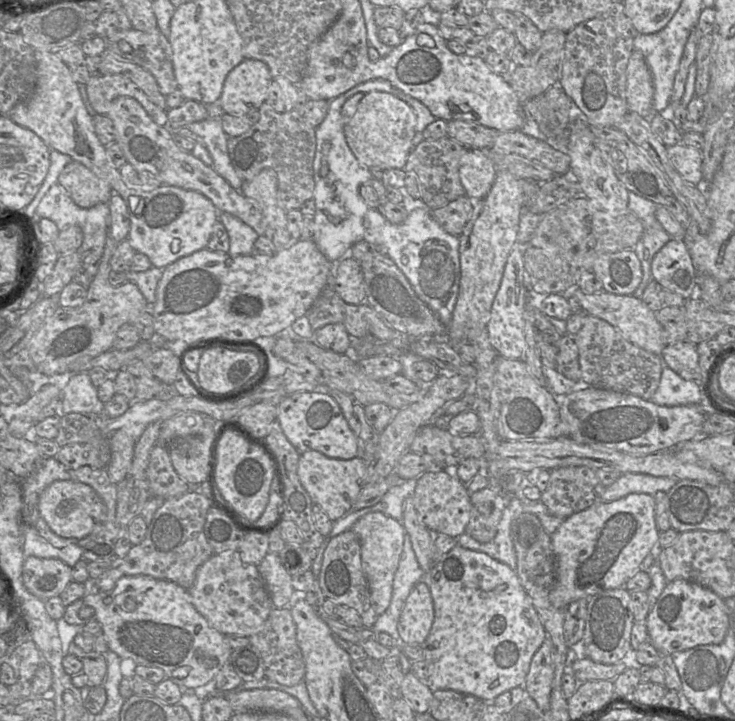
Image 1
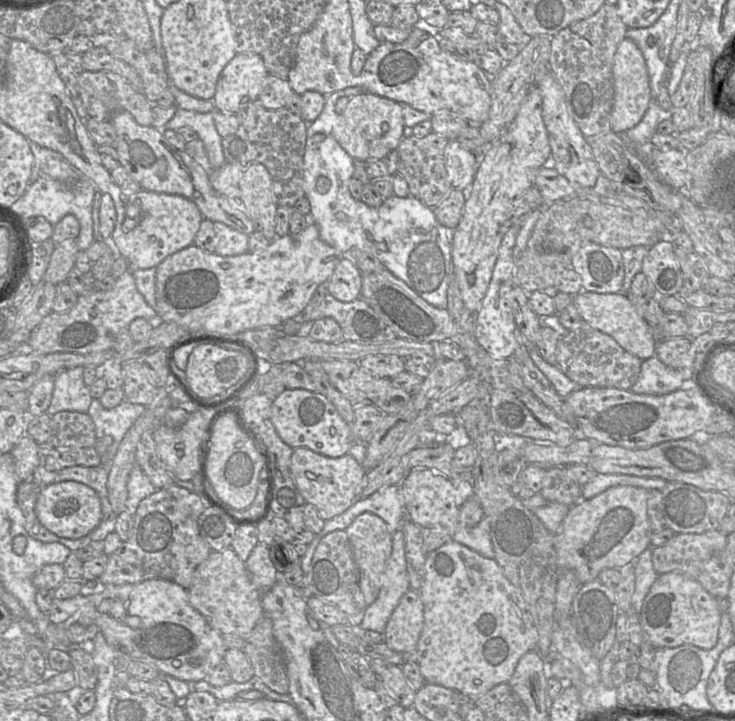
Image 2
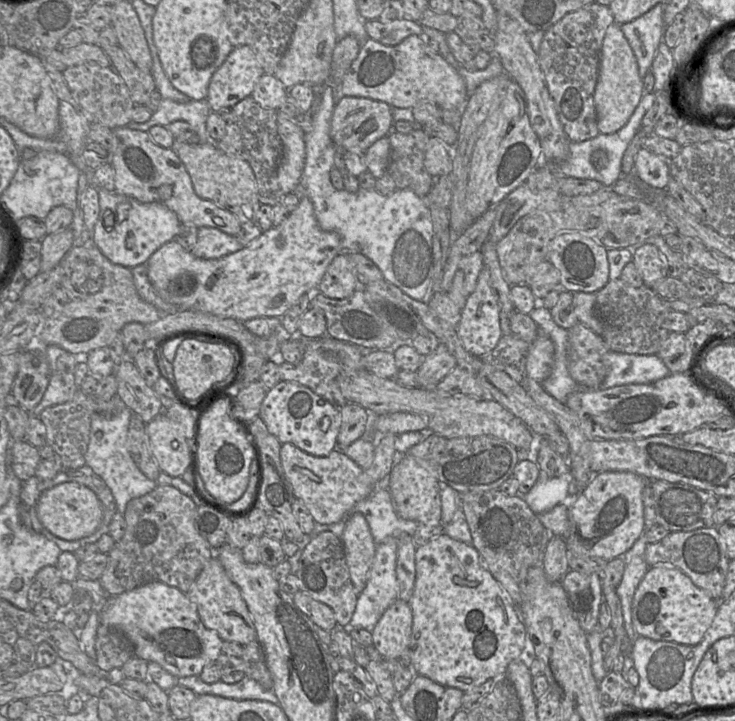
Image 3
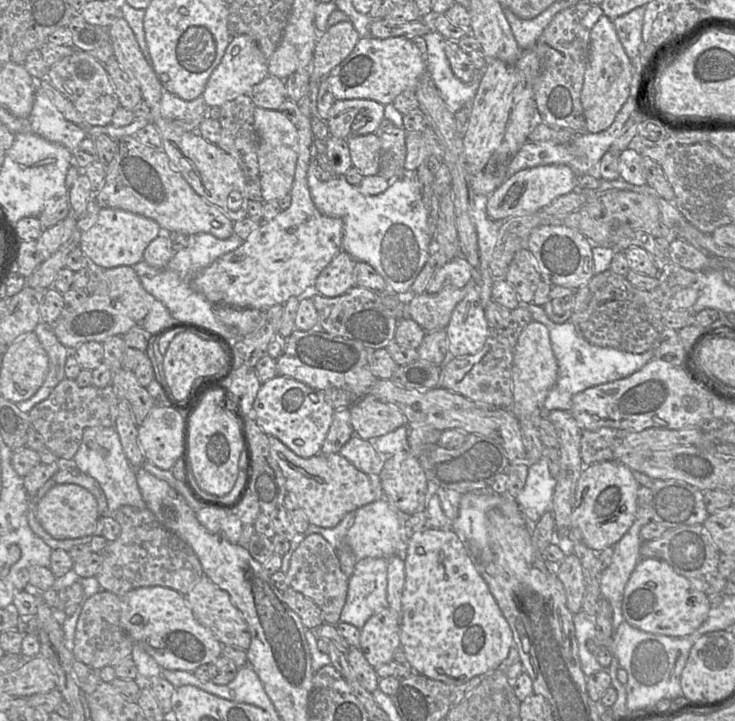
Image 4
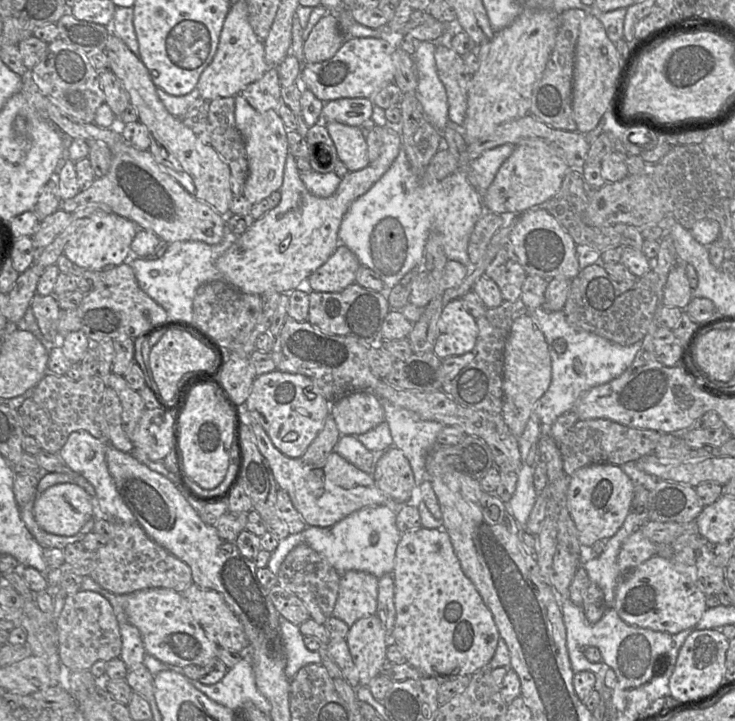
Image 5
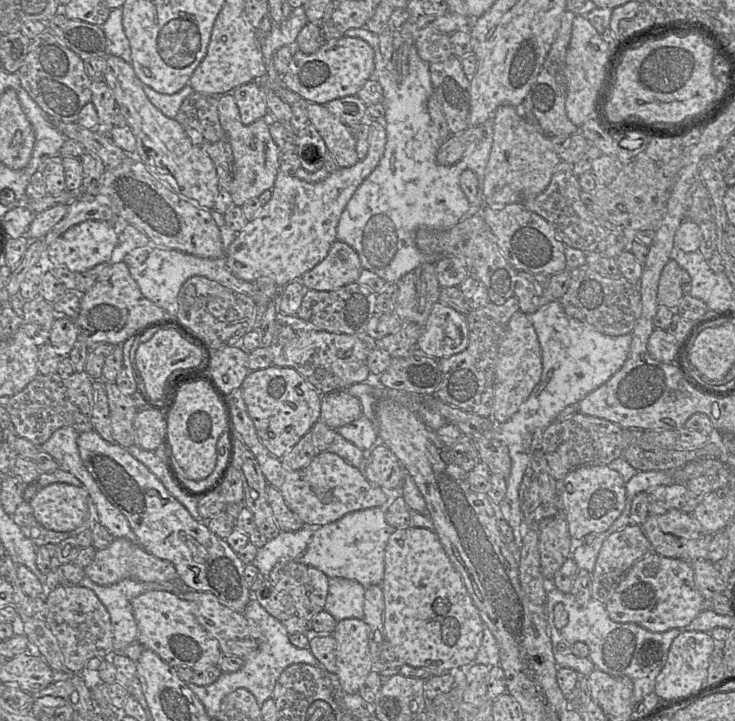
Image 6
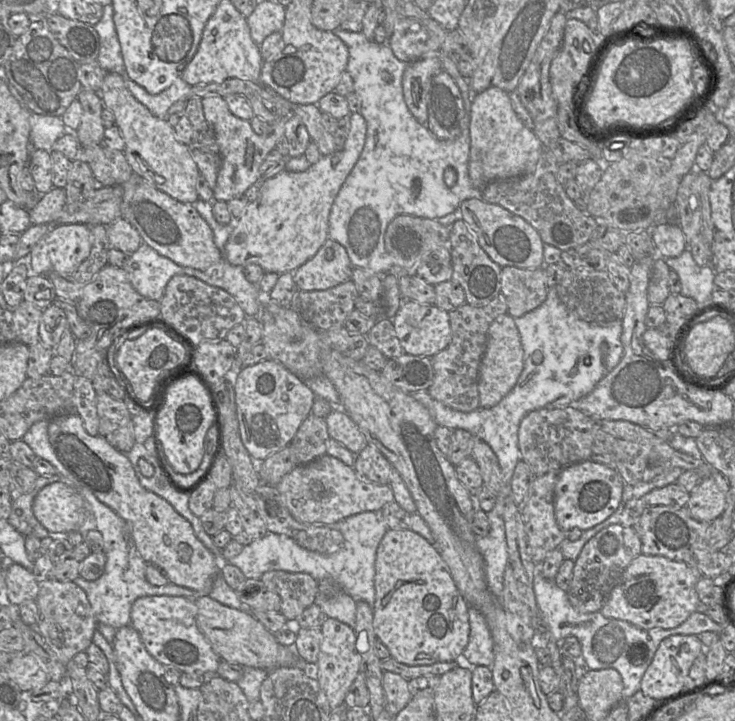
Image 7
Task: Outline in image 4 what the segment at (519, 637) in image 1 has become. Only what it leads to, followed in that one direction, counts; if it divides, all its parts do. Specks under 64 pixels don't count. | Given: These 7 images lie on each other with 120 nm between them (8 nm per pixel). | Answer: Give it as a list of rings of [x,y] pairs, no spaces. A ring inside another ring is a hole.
[[[431,528],[415,533],[407,540],[404,562],[400,648],[411,668],[418,674],[450,685],[465,683],[497,669],[515,645],[512,631],[455,532]]]

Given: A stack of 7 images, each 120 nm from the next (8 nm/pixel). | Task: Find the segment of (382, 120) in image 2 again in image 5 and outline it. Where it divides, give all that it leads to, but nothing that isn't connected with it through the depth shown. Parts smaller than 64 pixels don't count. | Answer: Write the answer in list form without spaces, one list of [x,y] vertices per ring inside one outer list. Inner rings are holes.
[[[340,98],[324,104],[323,122],[362,128],[371,121],[374,104],[369,98]]]

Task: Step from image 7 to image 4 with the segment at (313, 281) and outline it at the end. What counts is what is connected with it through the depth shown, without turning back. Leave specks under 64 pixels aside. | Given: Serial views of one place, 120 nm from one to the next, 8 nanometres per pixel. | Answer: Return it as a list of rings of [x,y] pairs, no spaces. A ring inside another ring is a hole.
[[[343,249],[338,252],[316,278],[314,286],[318,294],[325,297],[336,297],[356,286],[354,283],[356,261]]]

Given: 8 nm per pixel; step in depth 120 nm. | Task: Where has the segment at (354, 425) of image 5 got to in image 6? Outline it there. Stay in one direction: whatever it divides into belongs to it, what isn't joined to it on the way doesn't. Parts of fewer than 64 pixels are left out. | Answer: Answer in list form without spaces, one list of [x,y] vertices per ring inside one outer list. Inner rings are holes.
[[[336,390],[321,396],[320,421],[337,429],[358,419],[362,413],[359,399],[346,390]]]

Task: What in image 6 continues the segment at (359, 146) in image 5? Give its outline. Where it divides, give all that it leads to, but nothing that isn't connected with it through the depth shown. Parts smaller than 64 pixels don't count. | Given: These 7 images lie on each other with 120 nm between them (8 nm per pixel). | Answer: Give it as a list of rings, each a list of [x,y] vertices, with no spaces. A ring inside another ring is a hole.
[[[287,88],[278,90],[277,96],[289,105],[305,110],[310,124],[317,129],[340,168],[357,164],[359,158],[356,138],[349,131],[347,124],[330,113],[325,105],[309,102]]]

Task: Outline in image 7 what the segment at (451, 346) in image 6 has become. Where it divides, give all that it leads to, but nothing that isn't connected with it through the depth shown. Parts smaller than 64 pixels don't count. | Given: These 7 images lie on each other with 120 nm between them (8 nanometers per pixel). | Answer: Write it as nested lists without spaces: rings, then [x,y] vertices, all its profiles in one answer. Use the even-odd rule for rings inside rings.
[[[405,300],[392,318],[405,353],[432,357],[451,342],[449,312],[435,305]]]

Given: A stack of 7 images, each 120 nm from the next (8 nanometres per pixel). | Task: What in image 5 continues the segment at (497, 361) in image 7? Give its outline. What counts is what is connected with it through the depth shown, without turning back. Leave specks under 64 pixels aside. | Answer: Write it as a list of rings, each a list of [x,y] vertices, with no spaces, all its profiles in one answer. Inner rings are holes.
[[[525,314],[514,320],[504,349],[503,407],[501,415],[517,438],[523,433],[530,414],[551,383],[551,357],[543,333]]]

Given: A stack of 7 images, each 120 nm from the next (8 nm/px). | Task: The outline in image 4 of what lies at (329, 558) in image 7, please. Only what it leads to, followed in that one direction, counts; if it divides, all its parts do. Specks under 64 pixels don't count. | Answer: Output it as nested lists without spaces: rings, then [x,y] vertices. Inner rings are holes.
[[[377,499],[354,511],[349,512],[342,518],[340,523],[333,528],[323,528],[323,527],[310,524],[305,533],[297,534],[290,541],[290,550],[282,556],[282,565],[280,571],[284,573],[288,571],[293,552],[298,548],[299,544],[304,540],[304,538],[307,535],[314,534],[314,533],[318,533],[321,536],[323,536],[336,551],[343,546],[348,546],[353,552],[353,554],[355,555],[357,560],[368,558],[368,557],[391,558],[394,555],[401,556],[404,559],[404,554],[405,554],[404,543],[406,542],[406,537],[404,535],[404,527],[402,527],[398,518],[398,512],[404,513],[401,512],[400,510],[397,510],[395,507],[393,507],[386,499]]]

